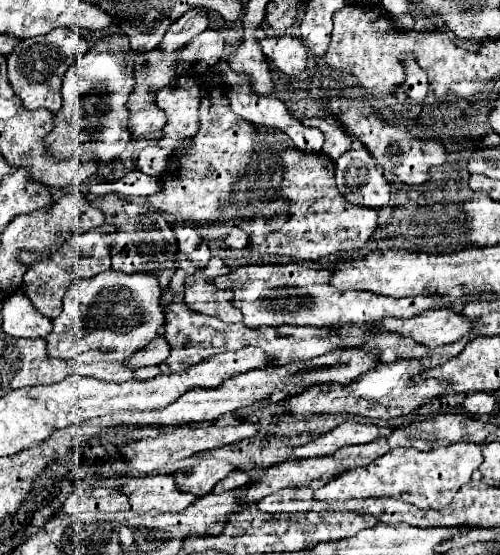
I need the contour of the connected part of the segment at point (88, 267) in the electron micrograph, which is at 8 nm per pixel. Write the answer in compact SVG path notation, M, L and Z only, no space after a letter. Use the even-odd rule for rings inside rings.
M103 225L103 227L93 229L81 237L73 237L55 255L41 259L39 263L33 263L33 267L23 277L21 291L31 299L31 303L35 305L35 309L39 313L43 313L49 319L55 319L55 315L59 315L59 311L63 307L63 295L67 293L67 287L71 287L71 283L77 283L85 277L93 277L105 269L111 269L111 253L109 253L111 239L105 235L113 233L113 231L115 231L113 225ZM93 247L97 247L97 251Z

